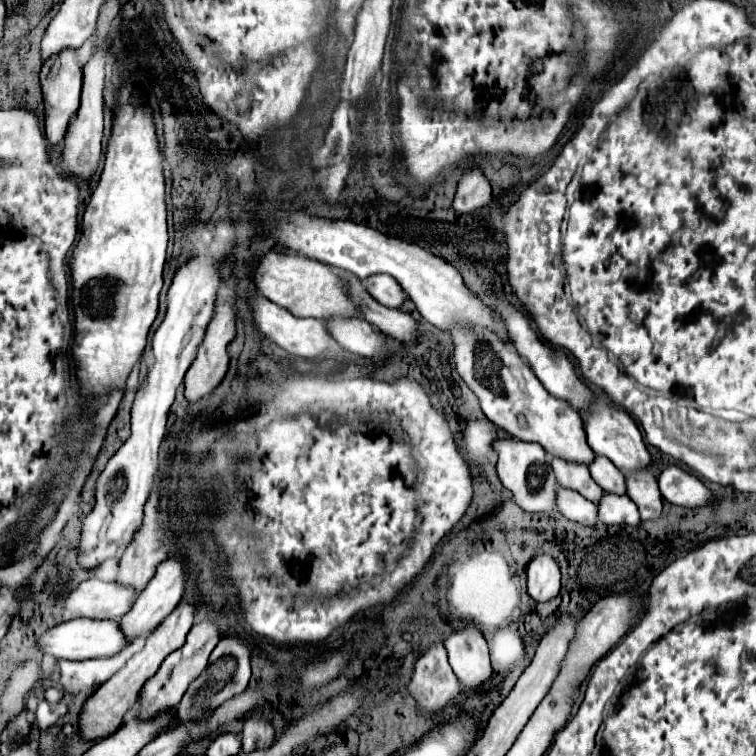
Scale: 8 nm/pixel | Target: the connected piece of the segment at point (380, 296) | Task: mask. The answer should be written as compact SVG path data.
M389 274L365 278L365 288L377 302L389 308L399 308L407 300L407 294L403 292L403 288Z

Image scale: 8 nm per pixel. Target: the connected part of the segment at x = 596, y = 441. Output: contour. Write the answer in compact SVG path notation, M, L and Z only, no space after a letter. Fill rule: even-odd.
M597 400L591 406L591 410L583 416L583 420L585 420L585 432L587 432L587 442L591 450L597 456L607 456L625 476L629 472L637 472L651 466L651 454L643 442L643 436L637 424L633 422L633 418L625 410L619 410L607 402Z

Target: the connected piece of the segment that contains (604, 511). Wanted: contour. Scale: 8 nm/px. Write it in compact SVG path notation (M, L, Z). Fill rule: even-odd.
M603 494L599 502L599 522L609 526L639 526L641 518L629 496Z

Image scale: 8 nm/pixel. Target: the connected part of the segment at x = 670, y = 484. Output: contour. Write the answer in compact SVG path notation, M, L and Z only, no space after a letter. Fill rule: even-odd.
M679 466L663 468L659 490L667 502L683 508L701 508L715 502L713 492L697 476L681 470Z

